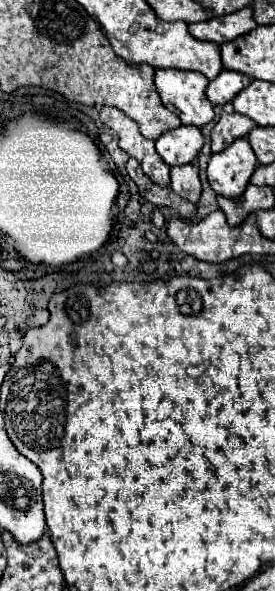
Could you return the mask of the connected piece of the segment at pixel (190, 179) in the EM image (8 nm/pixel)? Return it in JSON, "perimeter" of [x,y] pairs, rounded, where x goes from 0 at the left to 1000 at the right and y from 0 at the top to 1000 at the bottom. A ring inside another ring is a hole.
{"perimeter":[[[684,277],[684,281],[640,281],[618,288],[618,318],[669,338],[713,345],[735,325],[727,315],[727,301],[720,301],[720,288],[713,277]]]}

